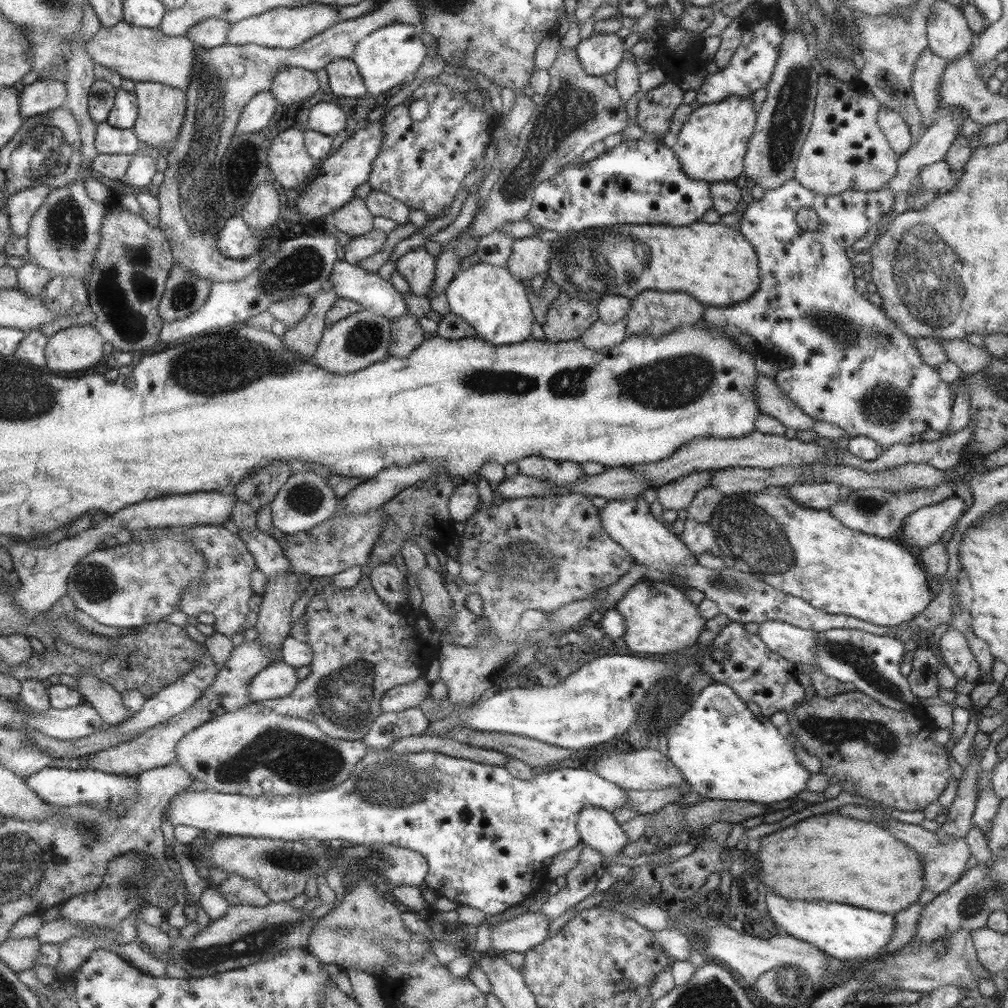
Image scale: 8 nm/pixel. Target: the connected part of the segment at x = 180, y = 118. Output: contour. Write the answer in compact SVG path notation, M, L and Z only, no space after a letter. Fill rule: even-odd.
M135 82L133 91L138 98L140 114L133 130L140 143L158 149L173 148L174 142L181 136L181 127L186 117L186 91L162 82Z

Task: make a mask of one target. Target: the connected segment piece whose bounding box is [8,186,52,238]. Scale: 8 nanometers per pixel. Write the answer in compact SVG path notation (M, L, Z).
M47 186L23 189L9 198L10 223L12 233L26 238L35 214L43 207L52 190Z

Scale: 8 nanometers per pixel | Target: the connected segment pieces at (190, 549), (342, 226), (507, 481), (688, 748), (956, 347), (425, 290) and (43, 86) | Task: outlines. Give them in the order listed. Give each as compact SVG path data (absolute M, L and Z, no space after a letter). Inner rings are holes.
M166 527L166 528L147 528L154 532L154 538L152 542L139 542L133 538L131 543L117 544L115 547L99 549L91 554L87 554L86 557L73 569L71 576L68 580L68 596L71 598L72 606L76 606L83 613L91 616L97 623L108 627L134 629L135 627L144 627L149 624L157 624L165 620L165 616L169 616L172 612L181 611L180 604L182 603L182 596L186 586L198 583L200 576L206 569L206 562L204 556L192 546L192 542L188 540L185 527Z
M354 197L347 205L335 211L329 220L339 232L357 237L371 232L373 217L367 211L364 200Z
M518 472L505 478L502 483L493 486L493 492L498 492L505 500L525 498L527 496L544 497L548 494L548 485L545 481Z
M714 682L701 690L692 699L689 710L683 713L676 725L667 733L667 755L685 778L691 791L701 798L717 800L739 800L771 804L795 798L806 788L811 773L805 770L795 754L790 740L777 731L768 717L758 717L746 708L746 703L738 698L734 690L726 684Z
M965 338L937 339L937 341L946 354L946 360L958 366L963 374L973 374L990 361L989 354Z
M415 248L397 259L395 271L407 282L413 296L428 298L435 279L436 257Z
M51 79L35 82L22 87L22 115L29 117L45 114L66 106L68 88L63 81Z

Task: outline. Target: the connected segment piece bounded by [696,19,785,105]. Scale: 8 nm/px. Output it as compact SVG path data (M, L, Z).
M777 19L765 20L764 27L753 26L751 31L742 31L739 39L739 46L735 49L731 56L729 64L725 68L721 68L711 75L704 78L704 82L696 91L696 100L701 105L717 103L725 100L727 97L749 97L758 88L765 88L770 81L771 75L774 72L775 63L778 61L780 53L781 36L784 35L784 30L780 28L780 22Z

